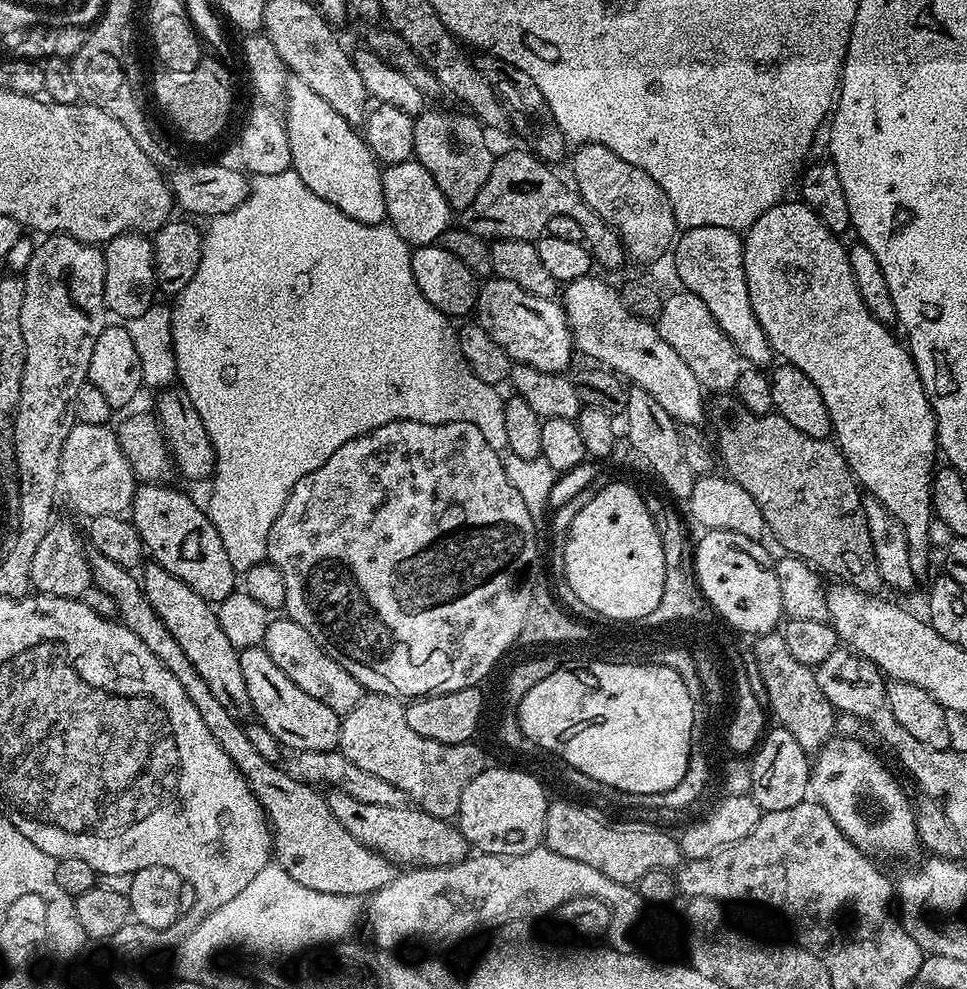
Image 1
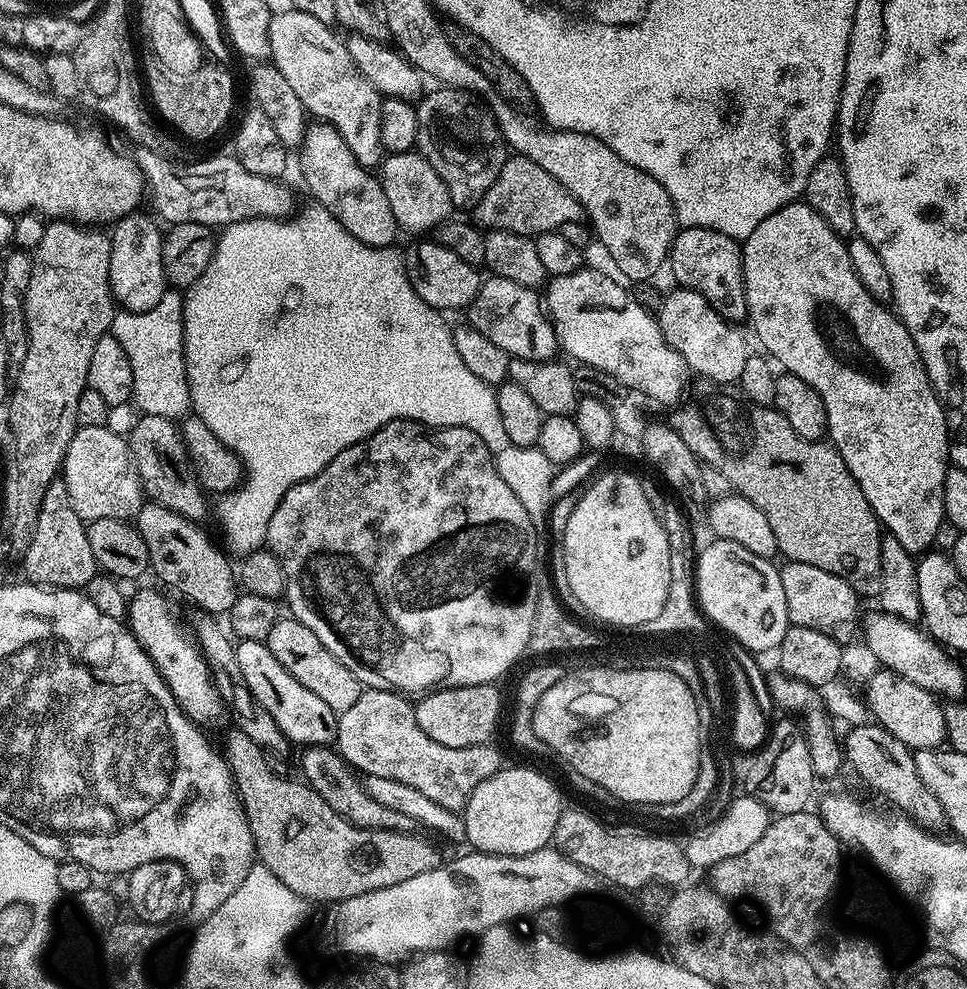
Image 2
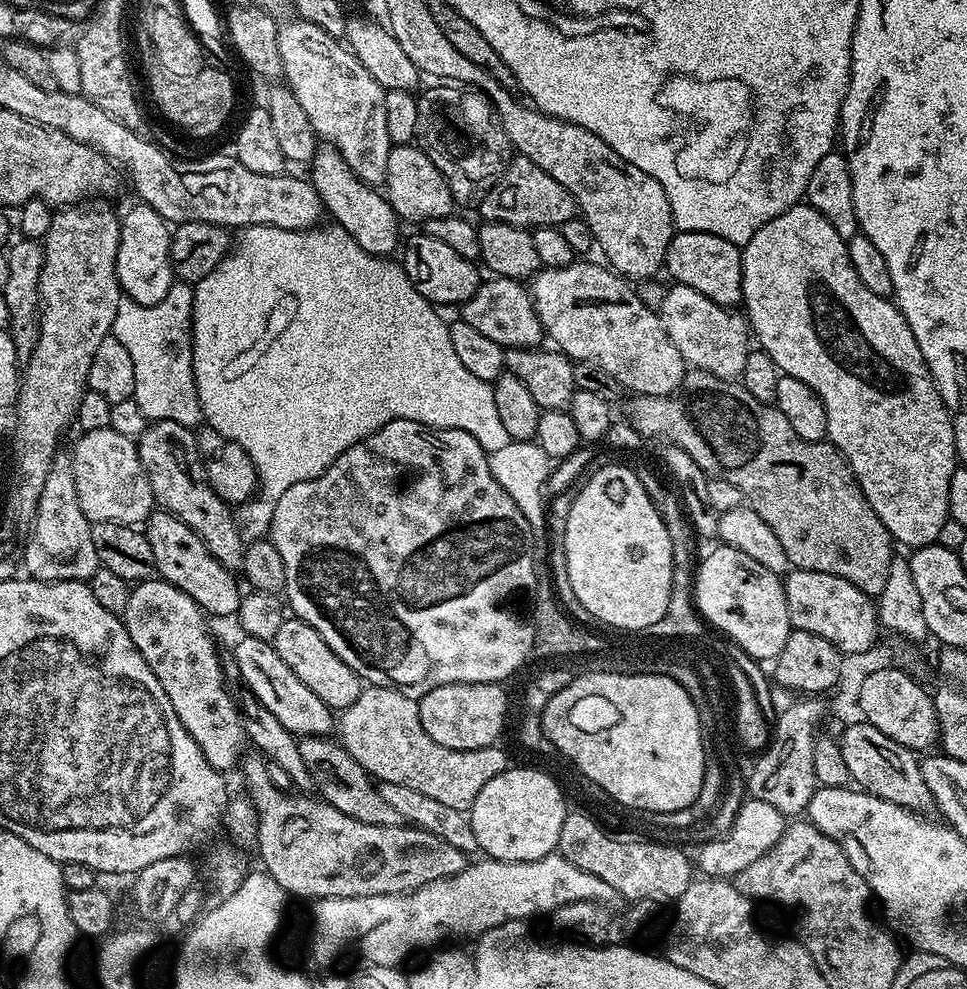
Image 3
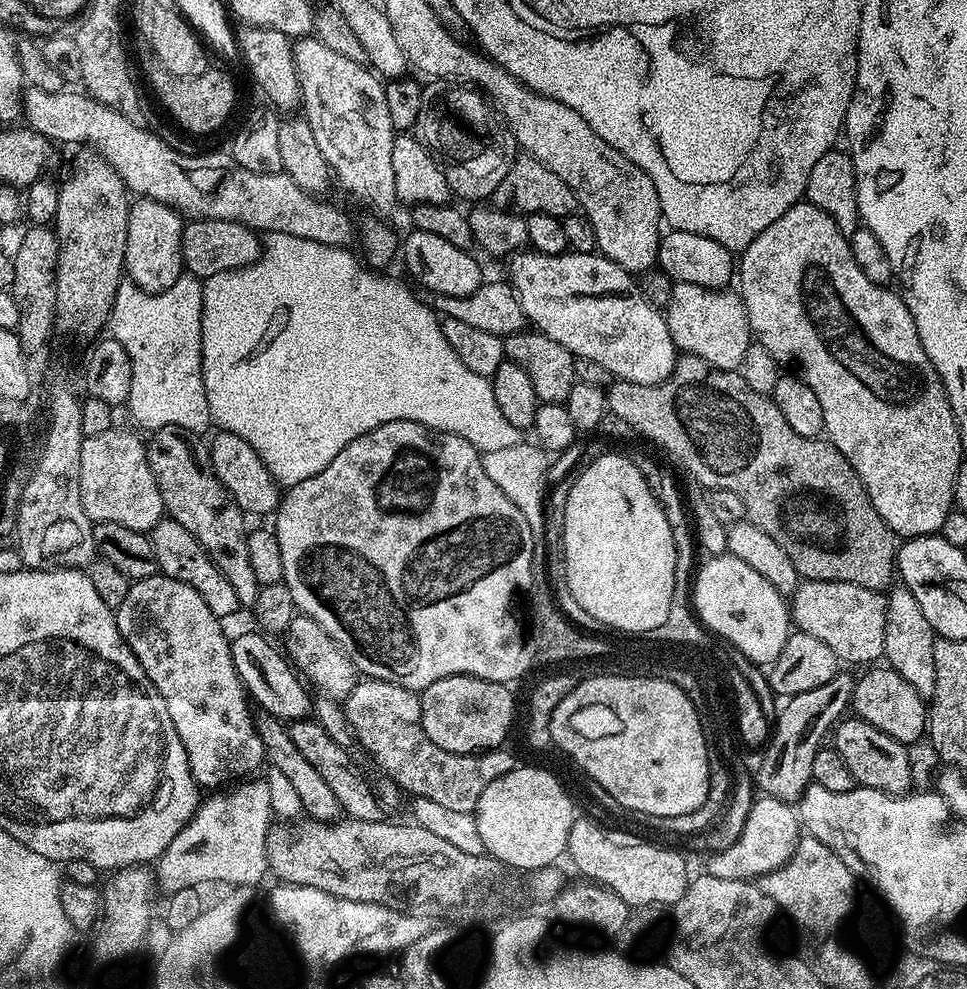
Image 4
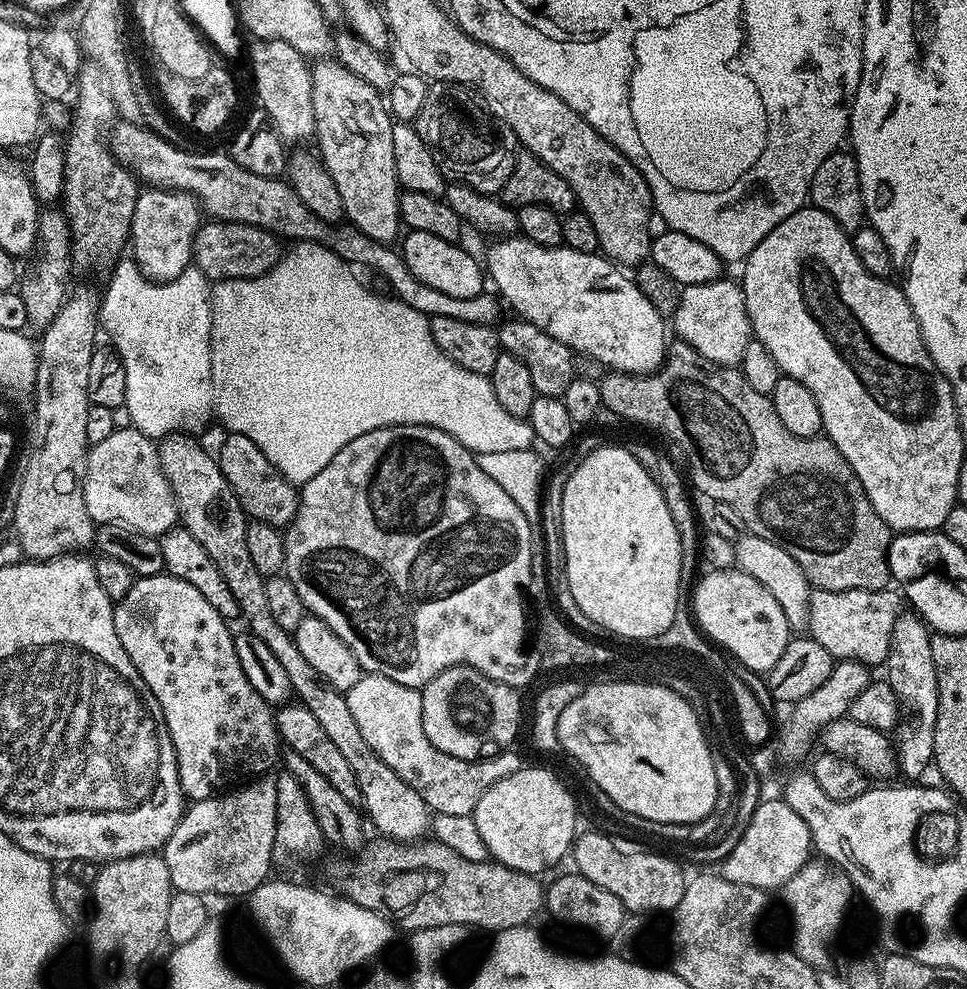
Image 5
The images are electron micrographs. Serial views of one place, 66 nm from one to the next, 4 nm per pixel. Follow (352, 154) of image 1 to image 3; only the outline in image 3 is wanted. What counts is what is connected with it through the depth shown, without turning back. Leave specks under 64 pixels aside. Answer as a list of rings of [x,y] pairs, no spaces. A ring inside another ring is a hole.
[[[331,146],[317,147],[310,161],[311,168],[310,182],[324,204],[325,213],[329,217],[332,215],[336,219],[333,221],[344,228],[346,234],[350,234],[350,238],[354,238],[354,242],[362,246],[362,250],[375,256],[391,257],[396,243],[398,243],[397,248],[401,243],[402,221],[394,209],[388,205],[385,193],[359,180],[342,158],[342,154]]]

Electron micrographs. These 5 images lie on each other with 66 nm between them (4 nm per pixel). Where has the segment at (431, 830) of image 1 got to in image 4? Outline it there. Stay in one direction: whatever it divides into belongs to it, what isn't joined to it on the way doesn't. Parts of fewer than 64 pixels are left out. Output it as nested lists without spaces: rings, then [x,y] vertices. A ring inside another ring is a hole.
[[[314,718],[291,721],[287,725],[287,730],[294,746],[298,746],[298,751],[306,757],[310,766],[314,766],[314,770],[322,774],[322,779],[330,786],[330,790],[334,790],[345,817],[352,820],[381,819],[380,797],[377,791],[368,785],[368,780],[360,773],[359,766],[352,761],[353,753],[349,749],[338,746],[338,742],[334,742],[334,738],[330,738],[330,734],[326,734],[326,730],[322,730],[322,726]]]

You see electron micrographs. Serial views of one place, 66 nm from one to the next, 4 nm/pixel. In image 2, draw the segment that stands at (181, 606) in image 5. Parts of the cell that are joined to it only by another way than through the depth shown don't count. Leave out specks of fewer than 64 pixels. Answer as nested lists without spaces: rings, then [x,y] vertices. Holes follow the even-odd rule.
[[[142,590],[129,601],[128,626],[144,652],[155,663],[156,669],[166,681],[180,708],[195,724],[207,726],[221,710],[220,696],[212,684],[211,669],[193,641],[186,640],[165,598],[152,591]]]

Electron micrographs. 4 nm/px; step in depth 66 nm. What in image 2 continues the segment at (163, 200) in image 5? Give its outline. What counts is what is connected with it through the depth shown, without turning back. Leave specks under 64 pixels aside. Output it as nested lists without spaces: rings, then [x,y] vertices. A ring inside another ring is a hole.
[[[140,215],[123,216],[115,221],[111,229],[113,232],[110,232],[110,290],[113,301],[126,312],[145,312],[150,310],[150,306],[158,306],[166,291],[162,266],[164,237],[161,225],[151,215]]]

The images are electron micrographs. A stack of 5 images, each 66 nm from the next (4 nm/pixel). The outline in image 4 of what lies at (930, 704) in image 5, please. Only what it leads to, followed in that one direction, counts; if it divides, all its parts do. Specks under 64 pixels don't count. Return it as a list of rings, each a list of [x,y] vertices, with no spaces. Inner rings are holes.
[[[893,587],[887,593],[887,597],[883,659],[887,667],[902,674],[902,678],[906,678],[906,682],[910,682],[910,686],[914,686],[914,690],[918,690],[920,696],[931,698],[936,685],[934,674],[934,642],[938,638],[936,632],[930,626],[930,622],[926,622],[926,614],[922,614],[922,606],[918,606],[918,598],[914,598],[914,594],[910,594],[908,588]]]

